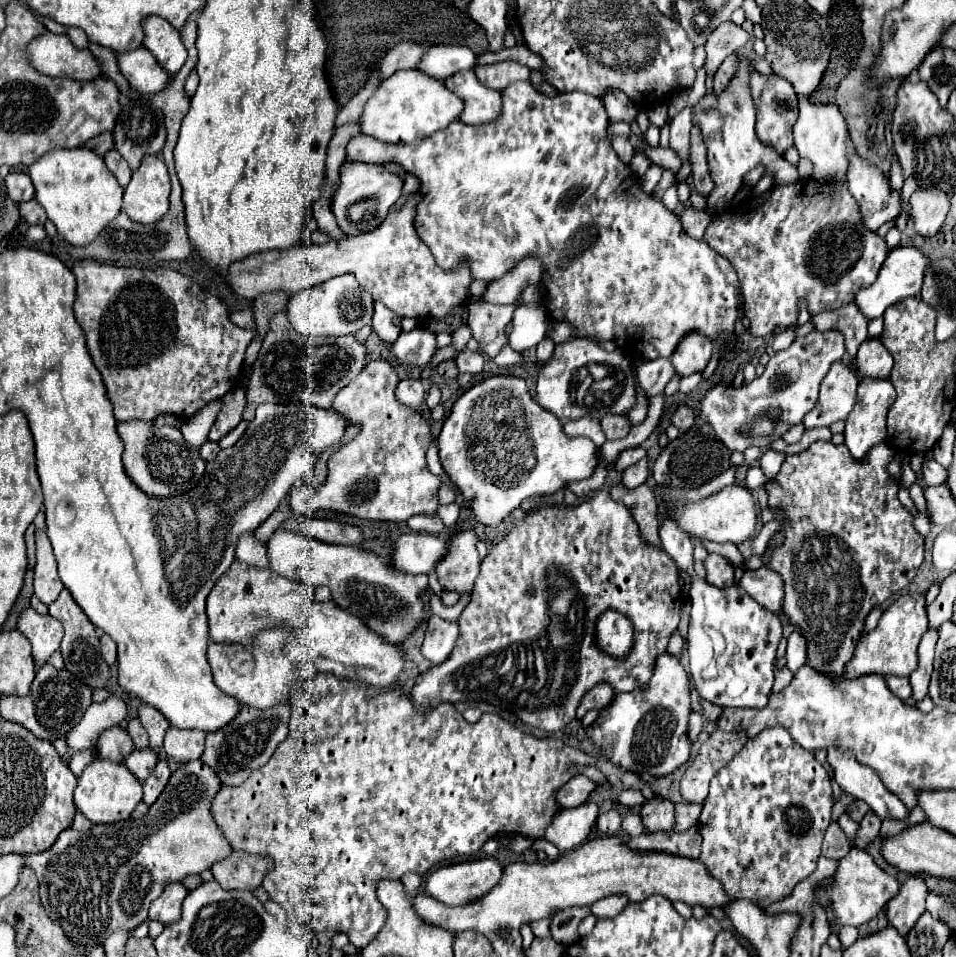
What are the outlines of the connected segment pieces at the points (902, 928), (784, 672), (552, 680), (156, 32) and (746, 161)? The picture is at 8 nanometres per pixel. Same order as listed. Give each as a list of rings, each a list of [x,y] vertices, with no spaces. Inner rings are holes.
[[[908,877],[898,895],[894,899],[888,901],[886,905],[886,917],[888,923],[900,933],[900,935],[908,935],[908,931],[912,929],[912,925],[918,921],[918,917],[926,911],[924,907],[924,899],[928,895],[928,887],[924,883],[922,877]]]
[[[774,666],[775,681],[772,687],[772,692],[777,693],[781,691],[786,685],[789,685],[793,678],[792,672],[787,668],[778,669]]]
[[[606,487],[574,507],[536,509],[482,559],[472,599],[458,617],[460,635],[452,655],[422,673],[410,697],[422,711],[442,701],[488,703],[514,713],[526,725],[560,731],[576,717],[582,695],[596,683],[608,681],[614,691],[646,687],[654,673],[654,659],[666,653],[670,635],[680,621],[682,587],[678,577],[678,565],[666,551],[642,539],[628,507],[612,501]],[[556,583],[570,583],[570,611],[562,623],[546,615],[554,601]],[[606,611],[618,611],[632,621],[634,645],[626,657],[612,657],[596,643],[596,621]]]
[[[152,15],[142,21],[144,41],[142,45],[156,57],[158,65],[166,73],[176,73],[186,61],[186,49],[180,41],[180,33],[162,17]]]
[[[742,57],[740,59],[740,73],[734,77],[734,81],[730,83],[730,87],[726,87],[724,93],[720,93],[718,97],[714,95],[706,95],[700,99],[700,103],[694,107],[694,115],[692,121],[696,121],[702,129],[704,135],[704,143],[708,147],[708,165],[712,171],[712,179],[716,183],[714,191],[710,193],[710,209],[722,213],[734,199],[734,195],[738,193],[738,189],[742,187],[744,175],[750,173],[752,169],[756,169],[758,165],[766,167],[766,173],[772,173],[772,187],[784,187],[790,183],[799,181],[798,171],[792,163],[788,163],[782,155],[778,155],[778,151],[774,151],[774,147],[762,143],[756,137],[754,131],[754,119],[756,119],[756,111],[754,111],[754,103],[752,97],[748,93],[748,69],[752,67],[752,59],[750,57]]]

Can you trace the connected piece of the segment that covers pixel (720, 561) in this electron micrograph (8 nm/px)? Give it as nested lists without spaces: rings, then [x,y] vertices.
[[[710,553],[704,561],[706,567],[706,581],[714,587],[730,587],[734,581],[734,567],[728,563],[726,557],[718,553]]]

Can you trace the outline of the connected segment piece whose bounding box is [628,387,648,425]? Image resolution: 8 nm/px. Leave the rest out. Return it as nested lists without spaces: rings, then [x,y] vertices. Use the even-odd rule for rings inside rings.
[[[638,387],[638,405],[628,413],[628,421],[632,425],[640,425],[646,419],[646,411],[648,411],[648,399],[646,399],[646,395]]]

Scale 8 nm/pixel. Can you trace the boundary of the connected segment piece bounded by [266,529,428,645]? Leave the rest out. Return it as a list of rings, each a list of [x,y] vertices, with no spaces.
[[[274,531],[266,543],[266,549],[274,573],[294,581],[328,587],[336,605],[340,605],[344,611],[352,611],[352,615],[360,617],[370,631],[376,631],[390,645],[404,643],[422,619],[424,591],[428,589],[426,575],[406,575],[384,565],[372,551],[352,545],[322,543],[300,531]]]

